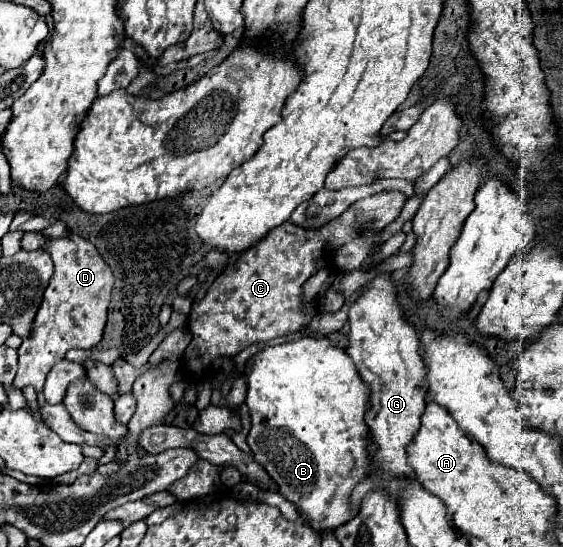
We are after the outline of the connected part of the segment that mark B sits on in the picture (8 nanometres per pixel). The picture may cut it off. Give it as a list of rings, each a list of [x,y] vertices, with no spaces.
[[[306,337],[274,347],[266,347],[246,365],[250,411],[248,445],[254,453],[254,461],[260,463],[270,479],[278,485],[278,493],[296,505],[302,519],[318,531],[336,531],[358,515],[352,509],[352,489],[368,475],[368,425],[364,413],[368,411],[368,385],[360,381],[356,367],[348,353],[334,347],[326,337]]]

